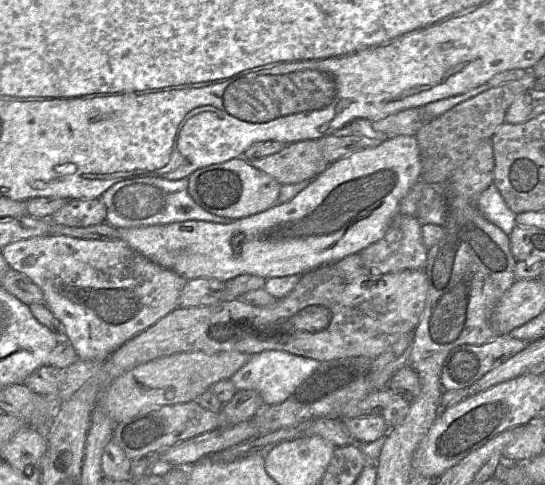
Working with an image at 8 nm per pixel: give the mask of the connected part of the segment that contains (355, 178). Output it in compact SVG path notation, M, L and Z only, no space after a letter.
M400 135L329 164L292 200L231 223L188 220L117 229L121 240L186 280L212 278L225 282L242 274L264 279L303 275L359 253L383 238L400 212L401 200L420 178L417 139Z

